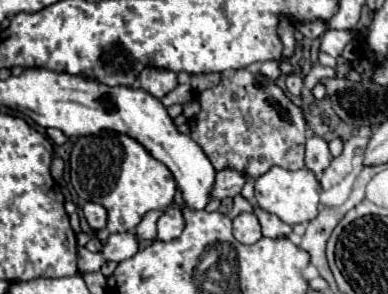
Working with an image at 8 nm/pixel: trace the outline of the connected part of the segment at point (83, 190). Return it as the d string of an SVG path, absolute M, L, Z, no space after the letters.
M114 131L80 137L74 143L70 155L70 181L80 199L98 203L106 209L107 225L96 233L103 245L110 234L132 231L146 211L166 209L176 193L176 181L170 169L152 159L138 141Z

